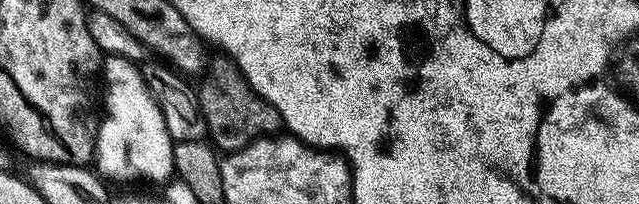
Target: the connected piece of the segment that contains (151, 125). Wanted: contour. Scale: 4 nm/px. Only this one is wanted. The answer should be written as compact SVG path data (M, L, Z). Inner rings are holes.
M106 57L103 62L103 117L97 127L96 169L111 178L146 178L161 184L175 174L173 144L163 112L143 80L141 66L127 58Z

